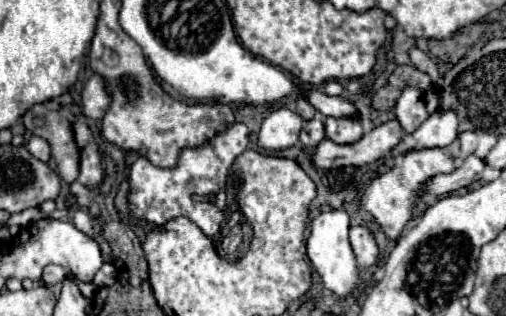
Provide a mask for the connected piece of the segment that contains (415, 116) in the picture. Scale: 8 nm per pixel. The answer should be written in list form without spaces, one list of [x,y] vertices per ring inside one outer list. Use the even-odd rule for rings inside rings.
[[[406,88],[396,102],[396,118],[406,130],[406,134],[412,134],[422,122],[426,122],[432,116],[434,110],[438,108],[430,108],[426,92],[418,88]]]

